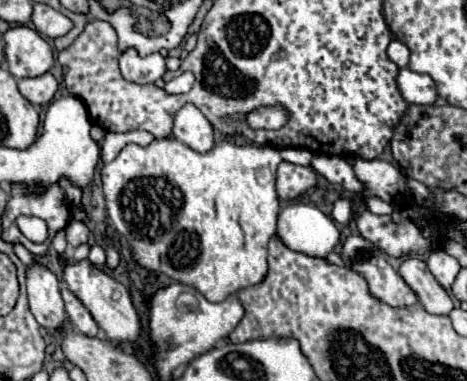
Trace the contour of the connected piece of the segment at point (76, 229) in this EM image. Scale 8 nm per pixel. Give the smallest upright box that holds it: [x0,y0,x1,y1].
[67,222,89,246]

